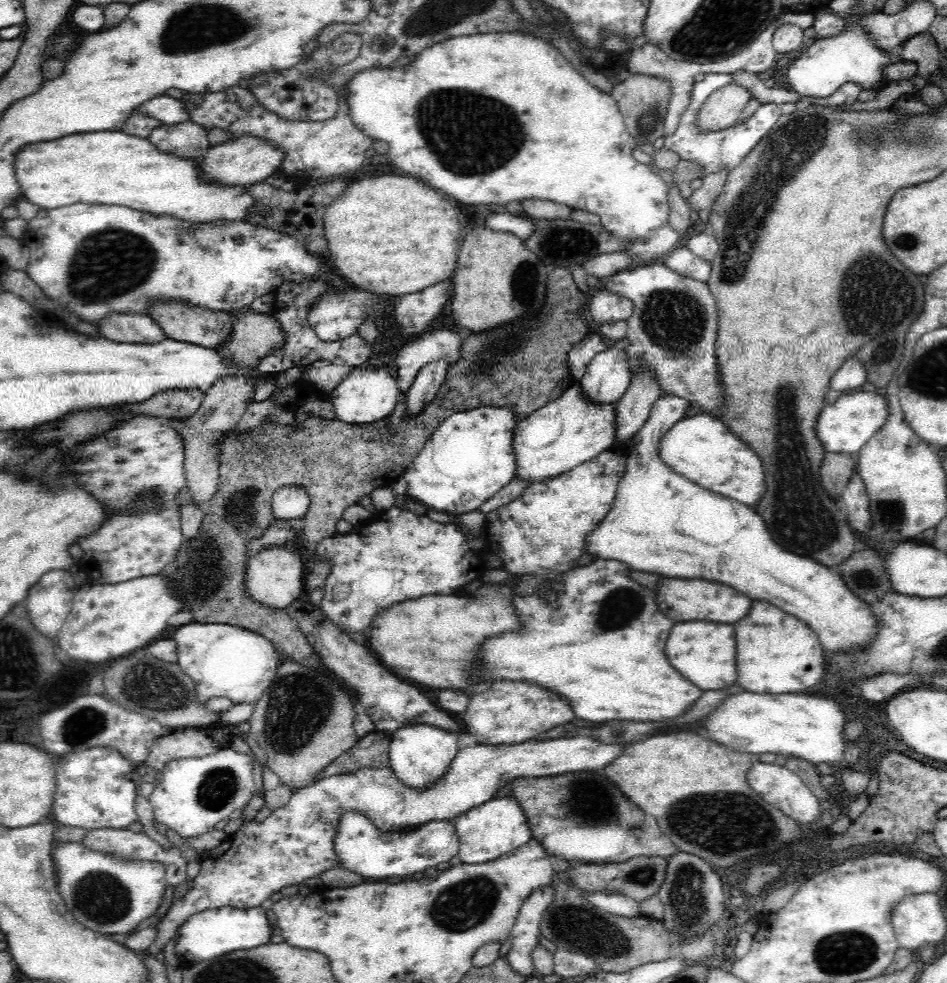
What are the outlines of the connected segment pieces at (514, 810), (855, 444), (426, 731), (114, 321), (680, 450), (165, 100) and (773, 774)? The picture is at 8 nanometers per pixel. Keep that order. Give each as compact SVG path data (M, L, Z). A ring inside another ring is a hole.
M514 798L488 800L486 804L464 812L460 818L456 818L456 834L460 838L462 864L488 864L532 840L532 828L528 824L528 818Z
M856 392L840 396L834 404L826 404L816 422L816 434L826 452L858 456L858 452L884 428L888 420L888 404L882 392Z
M432 724L406 726L406 728L400 728L394 734L390 734L390 738L392 738L390 770L402 784L408 784L410 788L416 788L416 790L432 788L438 780L442 780L448 774L456 754L460 752L458 734L448 732L444 728L436 728Z
M110 314L98 326L104 338L124 344L156 344L166 340L164 332L154 320L150 320L150 316Z
M698 414L676 422L660 440L660 460L686 480L748 506L756 506L766 490L764 466L760 464L756 452L734 436L722 420L708 414Z
M166 94L136 106L134 112L140 112L152 120L158 120L162 126L174 126L180 122L188 122L188 112L186 112L184 104Z
M754 762L754 766L750 768L748 776L748 786L752 786L752 790L756 790L764 802L768 802L770 806L778 808L780 812L784 812L786 816L790 816L792 820L800 822L800 824L814 824L818 822L820 818L820 802L818 798L802 784L802 780L792 774L790 770L786 768L780 768L780 766L774 766L774 764L760 764L760 762Z

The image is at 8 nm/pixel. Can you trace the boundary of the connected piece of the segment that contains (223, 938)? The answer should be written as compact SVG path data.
M216 908L216 910L204 910L192 914L188 920L182 922L178 928L178 940L176 940L176 956L178 962L184 966L200 964L204 960L212 960L216 956L224 956L230 952L244 952L252 948L260 948L270 942L270 938L276 934L276 928L272 924L270 912L258 908Z

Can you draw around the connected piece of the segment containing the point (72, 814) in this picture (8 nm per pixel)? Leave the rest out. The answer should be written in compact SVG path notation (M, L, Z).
M86 748L84 752L68 752L56 764L56 802L52 810L52 822L56 826L74 826L100 830L128 830L132 822L138 822L136 814L136 784L134 764L124 760L114 748Z

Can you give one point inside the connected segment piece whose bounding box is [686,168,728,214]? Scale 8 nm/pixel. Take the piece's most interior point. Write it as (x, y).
(703, 199)

